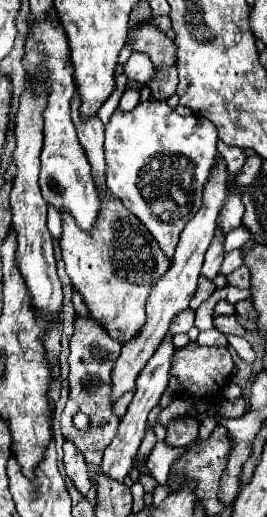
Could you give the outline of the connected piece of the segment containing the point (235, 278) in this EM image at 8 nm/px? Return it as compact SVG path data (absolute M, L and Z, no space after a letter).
M245 265L235 269L231 275L227 275L227 285L237 289L249 289L249 269Z

